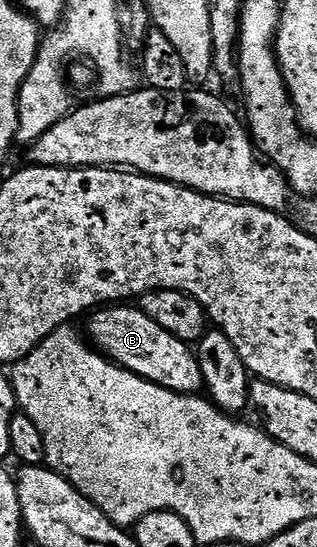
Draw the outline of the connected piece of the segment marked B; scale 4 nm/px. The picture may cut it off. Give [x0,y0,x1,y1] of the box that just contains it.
[88,304,204,396]

